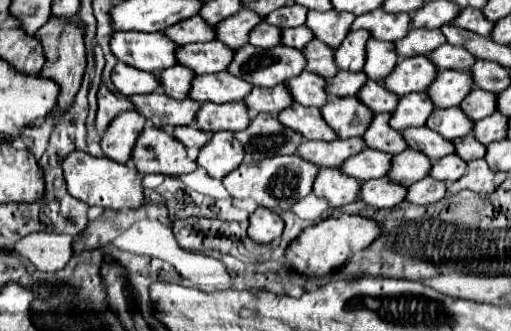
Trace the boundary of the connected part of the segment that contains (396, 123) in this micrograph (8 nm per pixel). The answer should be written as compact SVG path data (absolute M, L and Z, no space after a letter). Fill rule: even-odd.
M422 92L422 94L406 94L398 100L396 110L390 116L390 126L394 130L404 130L410 126L424 126L428 116L432 114L434 106L430 102L430 98Z

